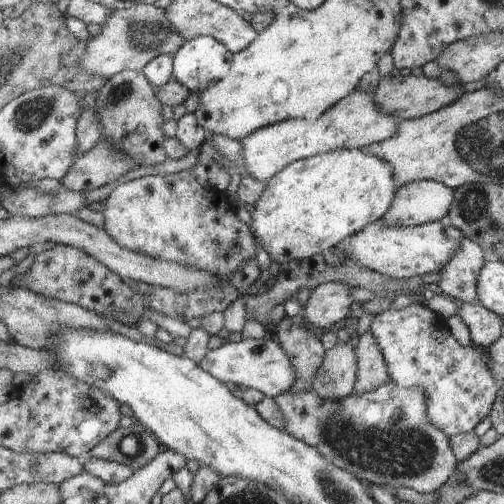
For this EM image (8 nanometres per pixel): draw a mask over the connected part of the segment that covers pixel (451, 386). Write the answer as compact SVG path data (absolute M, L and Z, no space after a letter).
M422 304L401 310L380 311L372 316L368 328L381 352L387 376L403 388L419 388L425 399L429 422L447 438L472 432L487 416L498 389L487 370L487 358L473 346L459 346L445 320Z

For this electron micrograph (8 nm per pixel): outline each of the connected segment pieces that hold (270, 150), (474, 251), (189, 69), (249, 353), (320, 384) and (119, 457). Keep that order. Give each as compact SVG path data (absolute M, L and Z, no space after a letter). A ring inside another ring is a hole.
M355 89L314 121L289 119L259 128L239 140L247 176L266 183L289 163L334 150L361 149L395 136L398 119L375 110L372 93Z
M463 236L459 238L459 248L455 254L438 272L439 282L434 290L448 295L458 305L477 304L479 300L475 294L475 282L482 266L483 249Z
M214 37L189 39L174 54L174 77L189 92L203 92L229 74L233 54Z
M271 335L260 339L242 339L239 342L222 343L214 349L208 349L197 365L223 384L231 383L240 388L255 389L263 396L271 398L286 393L289 386L293 384L293 376L295 376L291 361L282 351L278 341Z
M353 342L346 344L335 343L333 348L326 350L323 355L321 366L315 370L315 376L311 381L310 389L319 397L319 400L330 400L337 402L349 396L353 389L356 377L356 354Z
M135 421L130 427L119 427L97 448L93 448L89 455L109 462L131 465L133 470L138 471L155 460L162 449L156 435L149 432L141 422Z

